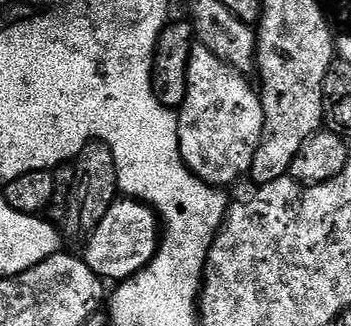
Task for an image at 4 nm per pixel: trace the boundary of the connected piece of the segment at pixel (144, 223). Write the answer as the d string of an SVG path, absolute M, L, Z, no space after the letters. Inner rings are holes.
M118 199L94 225L97 226L85 245L83 259L97 277L109 283L120 283L134 277L143 267L147 267L147 263L153 261L161 246L162 222L153 207L146 205L144 201Z

